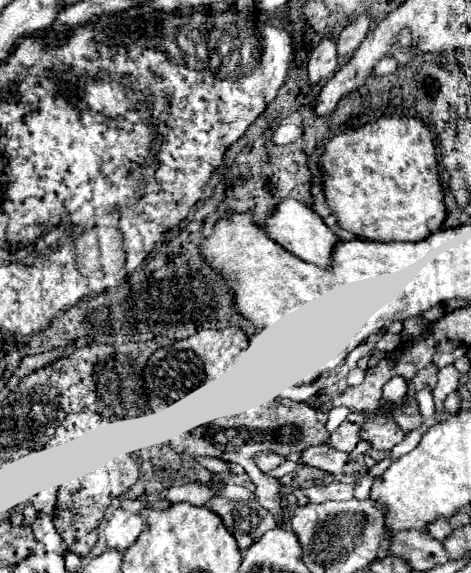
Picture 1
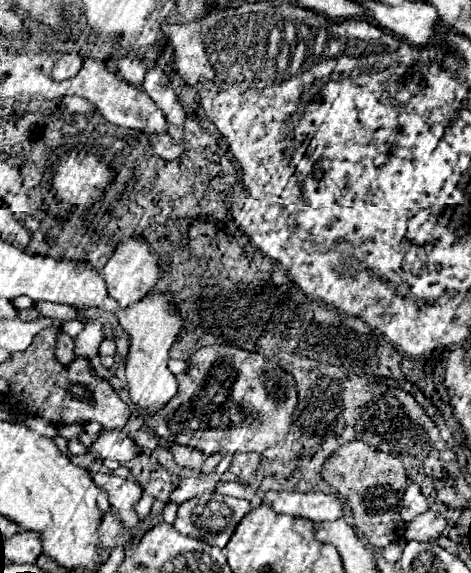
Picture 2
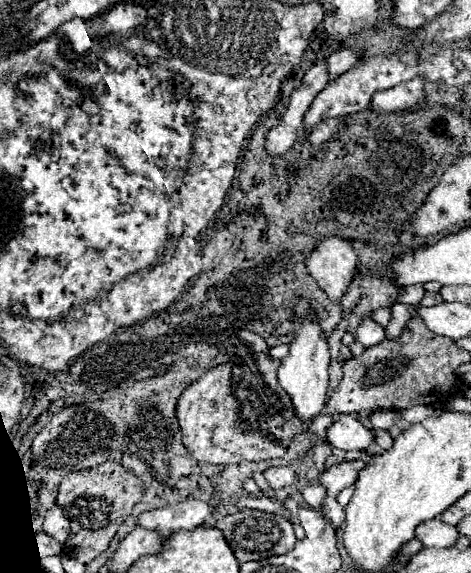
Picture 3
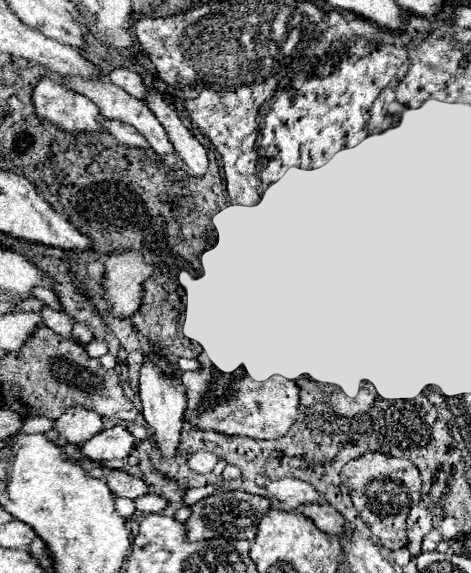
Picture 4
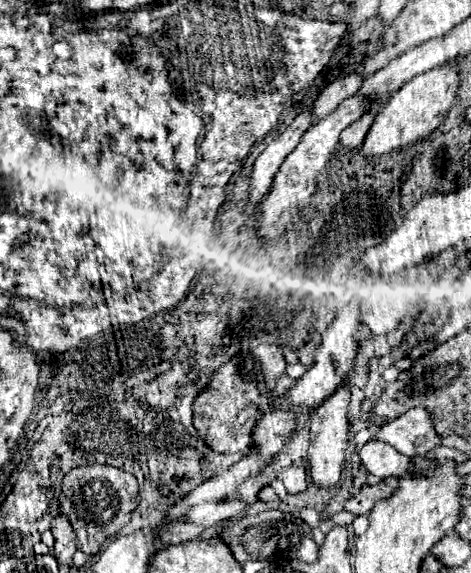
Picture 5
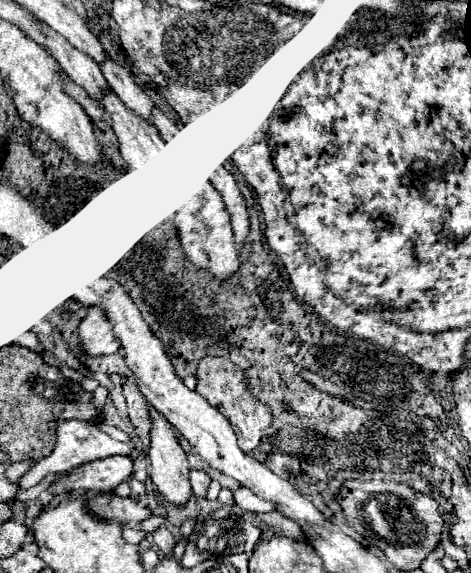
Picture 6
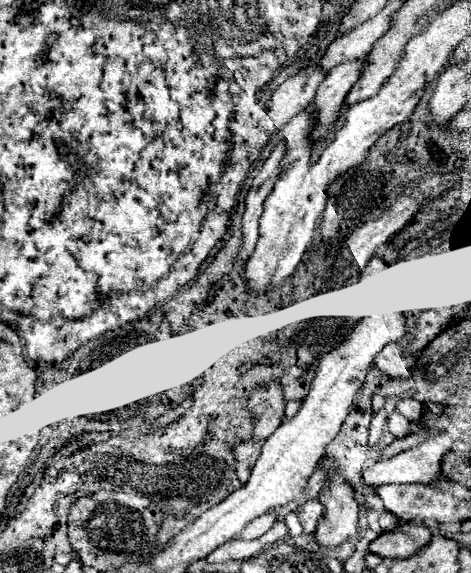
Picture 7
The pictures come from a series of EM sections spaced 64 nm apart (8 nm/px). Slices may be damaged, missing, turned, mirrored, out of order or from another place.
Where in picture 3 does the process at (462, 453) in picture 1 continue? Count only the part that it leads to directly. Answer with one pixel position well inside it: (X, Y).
(429, 468)

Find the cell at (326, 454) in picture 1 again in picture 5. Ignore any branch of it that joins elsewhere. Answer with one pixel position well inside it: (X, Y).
(381, 460)

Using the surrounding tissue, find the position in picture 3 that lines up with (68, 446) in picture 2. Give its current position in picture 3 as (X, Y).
(384, 431)

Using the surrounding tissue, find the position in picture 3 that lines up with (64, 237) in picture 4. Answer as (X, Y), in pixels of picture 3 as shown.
(402, 233)

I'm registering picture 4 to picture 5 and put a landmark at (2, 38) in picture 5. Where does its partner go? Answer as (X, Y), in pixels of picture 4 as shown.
(457, 48)

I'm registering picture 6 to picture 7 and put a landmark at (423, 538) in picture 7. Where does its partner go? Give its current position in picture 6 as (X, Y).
(82, 511)

